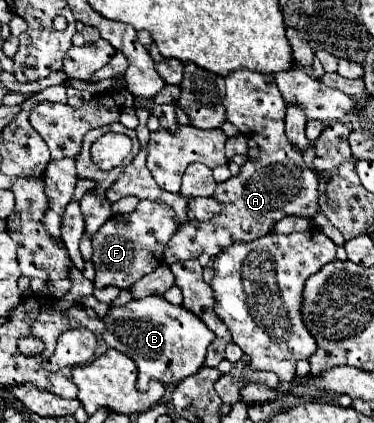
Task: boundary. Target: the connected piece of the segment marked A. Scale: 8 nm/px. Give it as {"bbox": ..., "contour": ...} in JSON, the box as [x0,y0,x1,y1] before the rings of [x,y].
{"bbox":[163,69,317,265],"contour":[[[237,69],[225,77],[227,93],[223,99],[225,117],[241,135],[251,137],[259,147],[257,163],[247,161],[237,177],[217,185],[215,199],[225,205],[223,215],[217,215],[213,223],[183,223],[177,233],[165,245],[163,261],[167,265],[185,259],[197,259],[201,253],[215,257],[233,243],[247,243],[273,231],[273,225],[287,215],[313,217],[317,205],[317,173],[309,171],[303,163],[303,155],[285,139],[285,101],[277,91],[271,75],[261,75],[245,69]]]}

